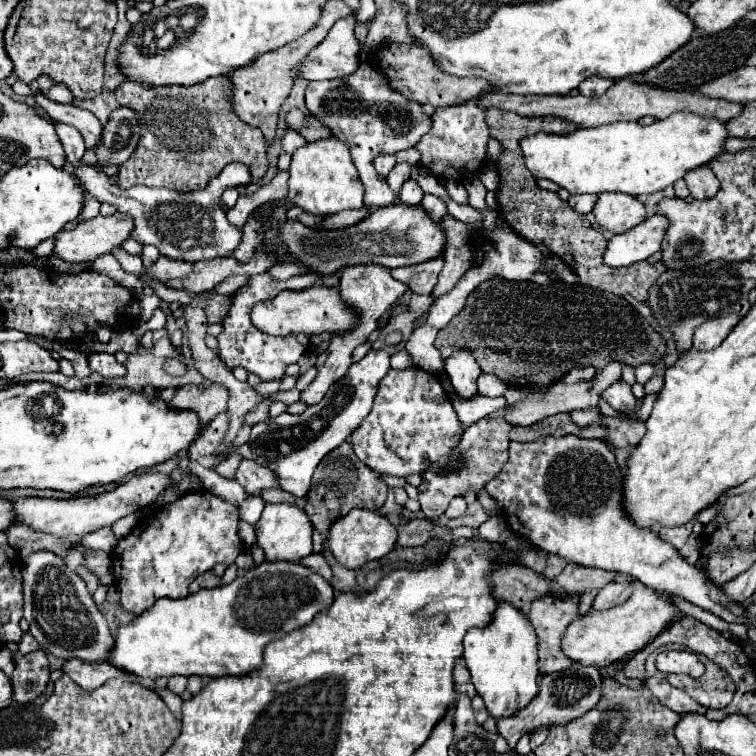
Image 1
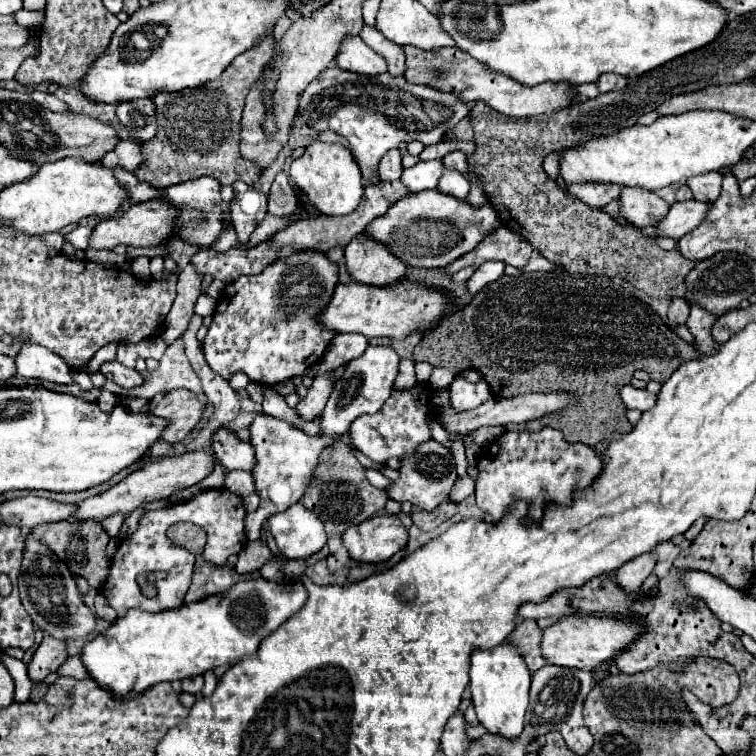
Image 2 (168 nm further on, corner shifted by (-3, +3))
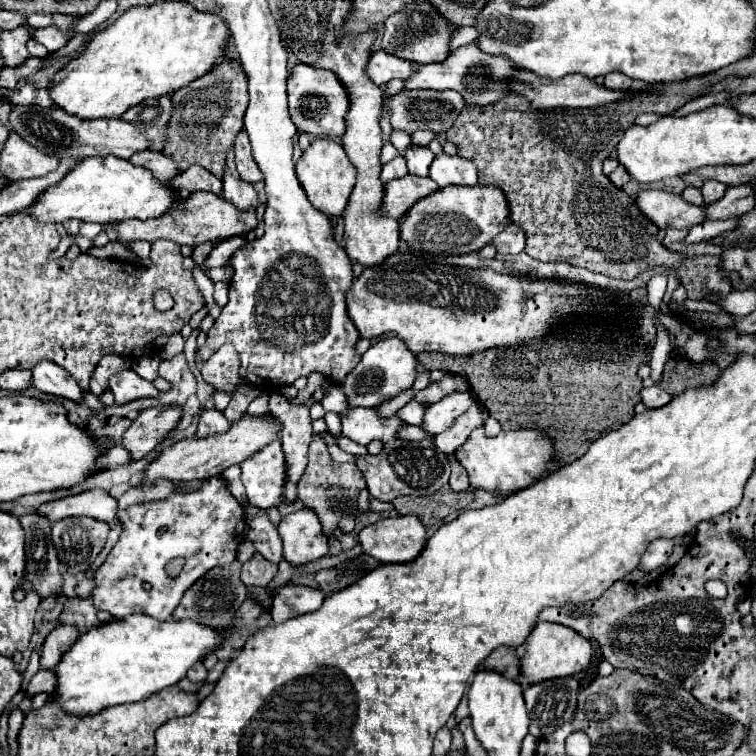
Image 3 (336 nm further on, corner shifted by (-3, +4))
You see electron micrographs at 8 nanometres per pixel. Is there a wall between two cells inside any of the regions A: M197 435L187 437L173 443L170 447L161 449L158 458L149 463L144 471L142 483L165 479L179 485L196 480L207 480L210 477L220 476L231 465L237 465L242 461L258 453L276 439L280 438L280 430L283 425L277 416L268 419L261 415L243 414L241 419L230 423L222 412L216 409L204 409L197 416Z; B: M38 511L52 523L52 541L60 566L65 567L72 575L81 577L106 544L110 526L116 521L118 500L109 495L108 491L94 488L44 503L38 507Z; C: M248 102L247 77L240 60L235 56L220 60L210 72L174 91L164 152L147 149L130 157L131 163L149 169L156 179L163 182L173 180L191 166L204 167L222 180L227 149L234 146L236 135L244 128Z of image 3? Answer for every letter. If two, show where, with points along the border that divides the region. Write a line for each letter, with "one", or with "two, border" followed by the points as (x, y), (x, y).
A: two, border (231, 423), (229, 428), (223, 432), (208, 436), (196, 436)
B: two, border (52, 524), (66, 516), (81, 515), (103, 520), (110, 525)
C: two, border (163, 152), (173, 161), (181, 171)

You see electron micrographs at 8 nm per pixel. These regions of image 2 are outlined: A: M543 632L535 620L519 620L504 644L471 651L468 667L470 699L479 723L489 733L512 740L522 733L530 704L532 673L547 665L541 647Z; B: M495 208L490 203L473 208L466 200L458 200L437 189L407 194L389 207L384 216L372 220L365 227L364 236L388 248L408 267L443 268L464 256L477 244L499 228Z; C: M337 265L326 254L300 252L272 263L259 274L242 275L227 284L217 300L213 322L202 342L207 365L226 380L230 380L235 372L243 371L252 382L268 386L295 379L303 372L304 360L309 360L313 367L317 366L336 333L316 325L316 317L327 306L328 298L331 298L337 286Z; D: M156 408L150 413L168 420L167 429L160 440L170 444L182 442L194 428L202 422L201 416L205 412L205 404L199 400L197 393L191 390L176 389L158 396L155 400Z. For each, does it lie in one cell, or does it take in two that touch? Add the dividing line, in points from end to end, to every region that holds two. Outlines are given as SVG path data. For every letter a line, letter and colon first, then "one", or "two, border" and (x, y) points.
A: two, border (505, 641), (513, 644), (519, 650), (531, 673)
B: one
C: one
D: one

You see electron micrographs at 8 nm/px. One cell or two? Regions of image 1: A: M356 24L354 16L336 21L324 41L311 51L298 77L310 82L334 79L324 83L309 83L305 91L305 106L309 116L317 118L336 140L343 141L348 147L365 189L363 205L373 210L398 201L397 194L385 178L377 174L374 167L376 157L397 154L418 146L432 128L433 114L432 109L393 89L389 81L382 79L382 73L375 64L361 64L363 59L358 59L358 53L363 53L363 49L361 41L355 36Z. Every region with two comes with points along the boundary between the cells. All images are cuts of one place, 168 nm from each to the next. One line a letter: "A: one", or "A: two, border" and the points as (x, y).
A: two, border (360, 63), (351, 74), (334, 79)

